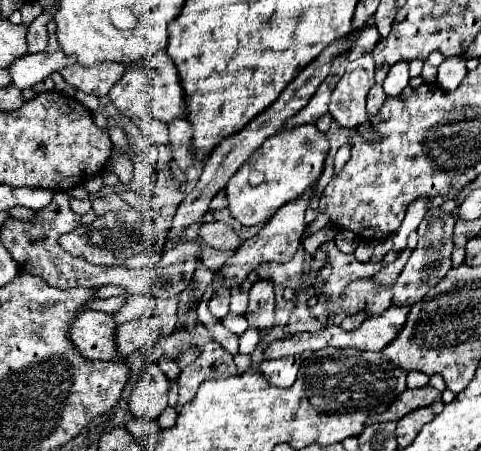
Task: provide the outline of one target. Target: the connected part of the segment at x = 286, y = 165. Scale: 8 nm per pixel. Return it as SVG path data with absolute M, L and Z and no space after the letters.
M298 125L292 131L278 131L238 169L226 185L228 209L242 225L266 223L282 205L302 197L322 175L330 143L316 125Z

